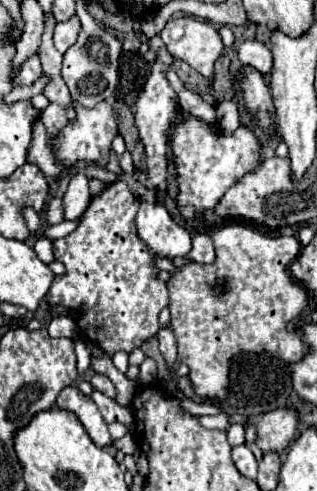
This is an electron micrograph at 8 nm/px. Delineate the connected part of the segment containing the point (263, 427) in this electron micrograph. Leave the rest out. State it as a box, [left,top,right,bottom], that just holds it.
[256,408,298,452]

